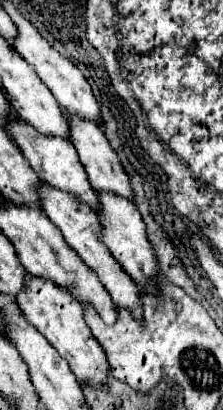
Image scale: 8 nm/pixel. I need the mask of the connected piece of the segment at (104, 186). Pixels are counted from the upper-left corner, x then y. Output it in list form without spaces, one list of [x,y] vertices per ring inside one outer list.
[[[67,116],[67,118],[73,126],[73,140],[71,142],[73,142],[73,146],[77,146],[77,154],[81,156],[81,164],[85,166],[85,170],[89,174],[89,182],[93,182],[93,188],[97,192],[111,192],[115,196],[121,196],[121,198],[127,198],[133,202],[135,192],[131,188],[131,178],[125,172],[125,168],[121,166],[121,158],[111,148],[103,130],[93,126],[93,122],[81,122],[81,118],[71,118],[71,116]]]

